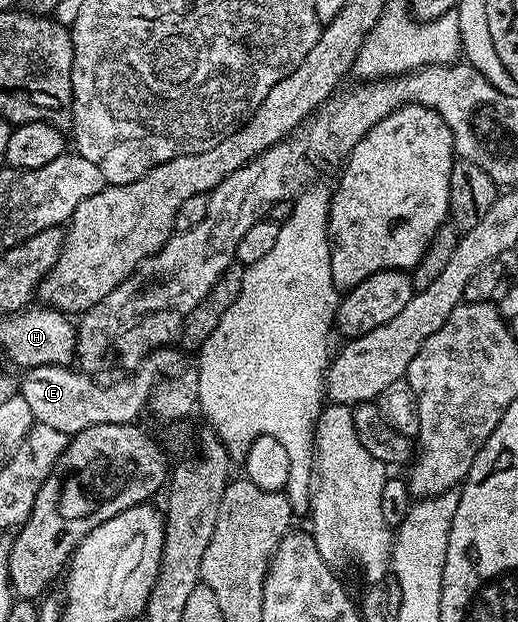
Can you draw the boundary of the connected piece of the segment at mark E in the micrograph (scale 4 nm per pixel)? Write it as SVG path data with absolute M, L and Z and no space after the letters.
M163 348L148 353L135 363L134 374L118 378L101 386L89 373L79 372L70 366L32 366L20 378L20 393L28 400L35 422L48 424L56 432L73 436L96 424L137 423L142 409L147 409L152 391L162 375L177 373L181 369L179 356L172 348Z

